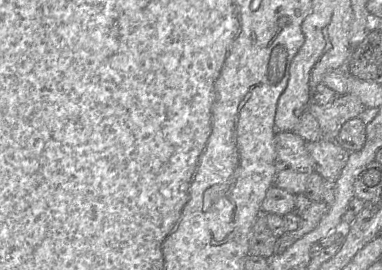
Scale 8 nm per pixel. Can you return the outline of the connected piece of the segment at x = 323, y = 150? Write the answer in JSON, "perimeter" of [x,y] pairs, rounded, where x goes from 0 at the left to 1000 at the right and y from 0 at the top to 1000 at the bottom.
{"perimeter":[[[853,515],[804,526],[804,552],[822,600],[822,637],[848,667],[882,667],[916,574],[880,522]]]}

